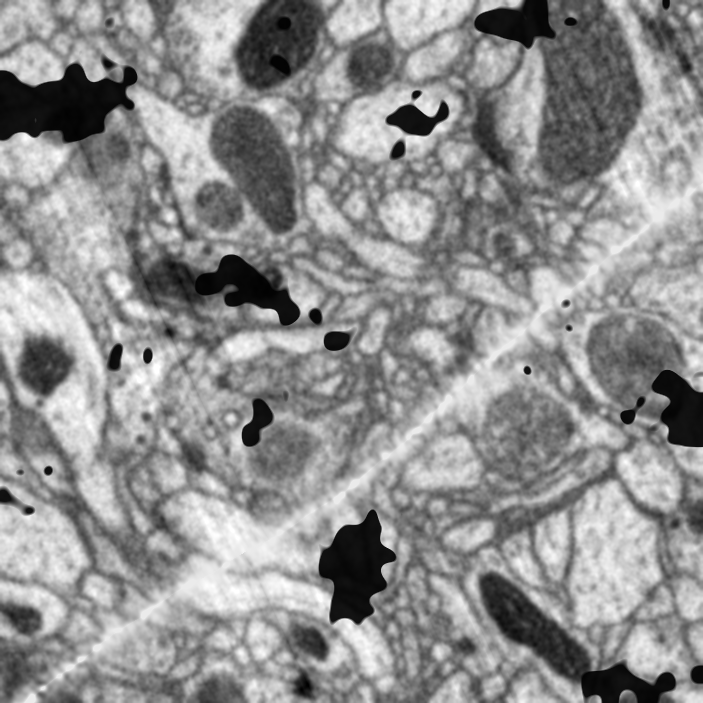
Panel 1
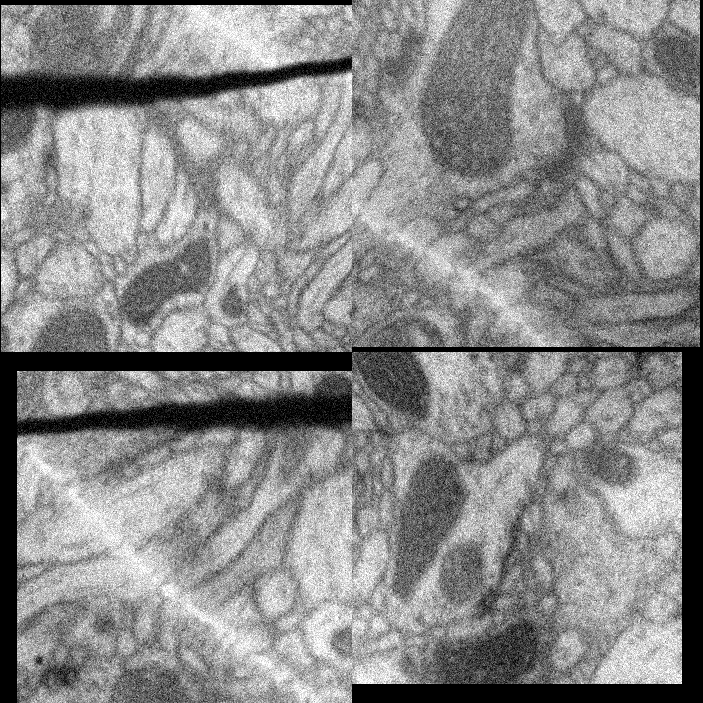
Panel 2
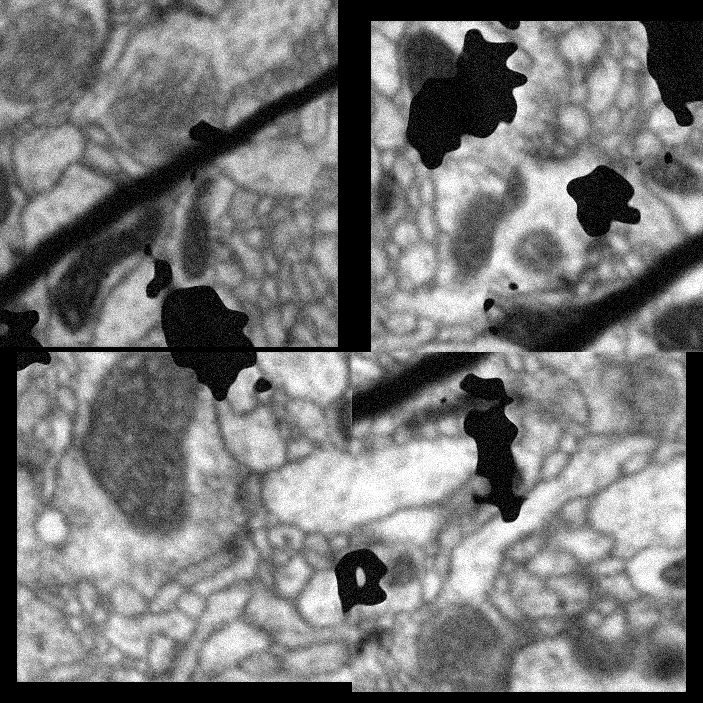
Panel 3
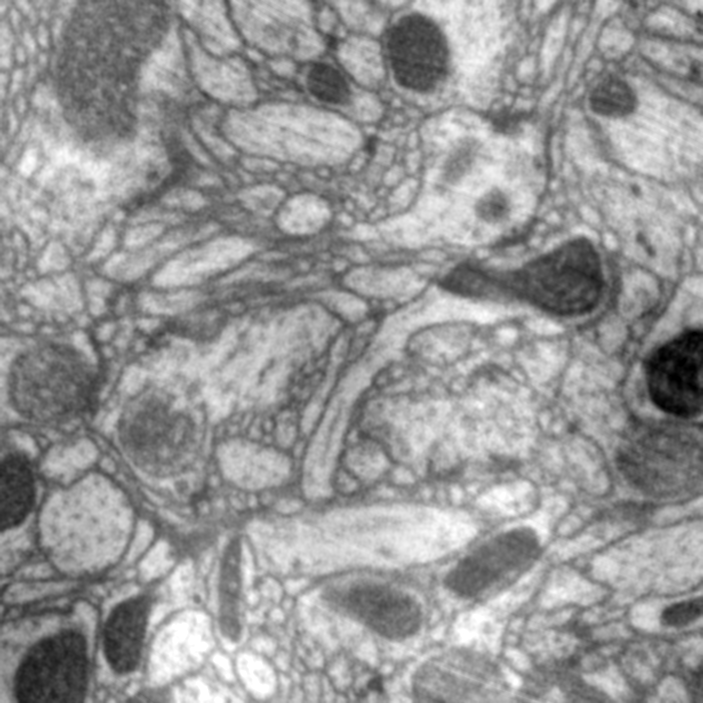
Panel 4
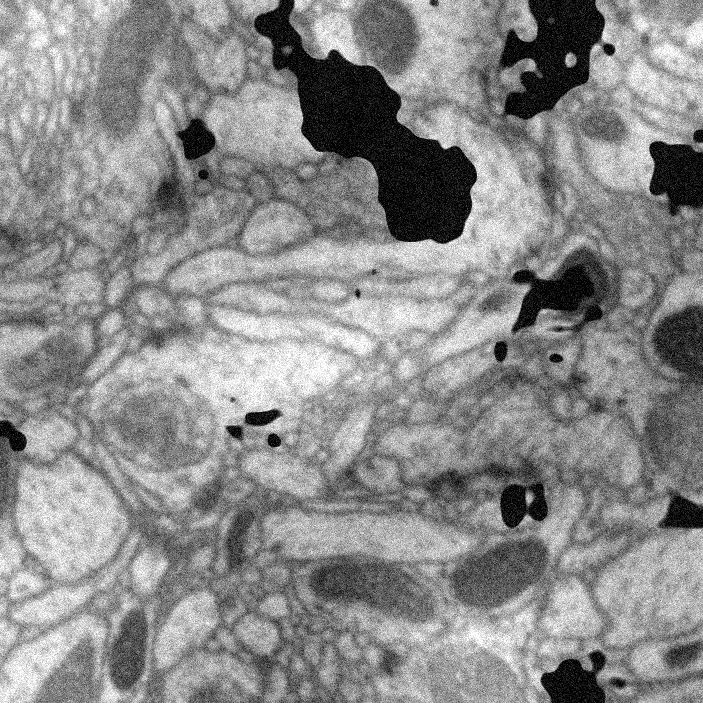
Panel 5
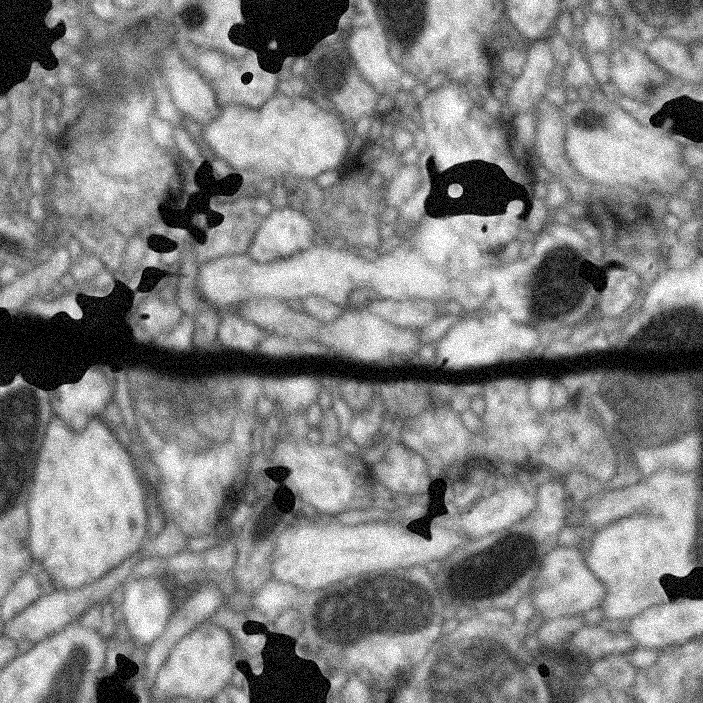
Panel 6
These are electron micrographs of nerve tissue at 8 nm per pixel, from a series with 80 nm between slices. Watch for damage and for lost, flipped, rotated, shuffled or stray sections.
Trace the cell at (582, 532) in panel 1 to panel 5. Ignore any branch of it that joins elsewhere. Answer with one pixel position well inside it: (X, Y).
(71, 515)

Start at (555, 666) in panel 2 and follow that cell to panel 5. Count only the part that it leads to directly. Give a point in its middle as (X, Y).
(634, 286)

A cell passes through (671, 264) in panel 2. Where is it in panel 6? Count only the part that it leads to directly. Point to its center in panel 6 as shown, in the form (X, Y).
(284, 232)

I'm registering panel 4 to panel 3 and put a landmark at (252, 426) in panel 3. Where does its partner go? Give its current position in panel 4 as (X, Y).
(219, 69)

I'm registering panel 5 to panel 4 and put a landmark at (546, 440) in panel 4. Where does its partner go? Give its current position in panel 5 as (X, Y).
(568, 431)

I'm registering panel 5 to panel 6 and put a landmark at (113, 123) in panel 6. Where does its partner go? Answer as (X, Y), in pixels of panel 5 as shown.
(122, 95)

